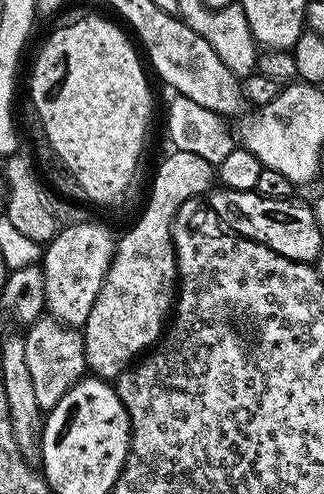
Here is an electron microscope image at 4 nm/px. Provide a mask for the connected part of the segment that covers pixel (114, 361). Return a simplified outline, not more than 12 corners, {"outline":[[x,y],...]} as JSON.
{"outline":[[169,150],[83,325],[116,381],[161,339],[179,279],[173,219],[215,165]]}

